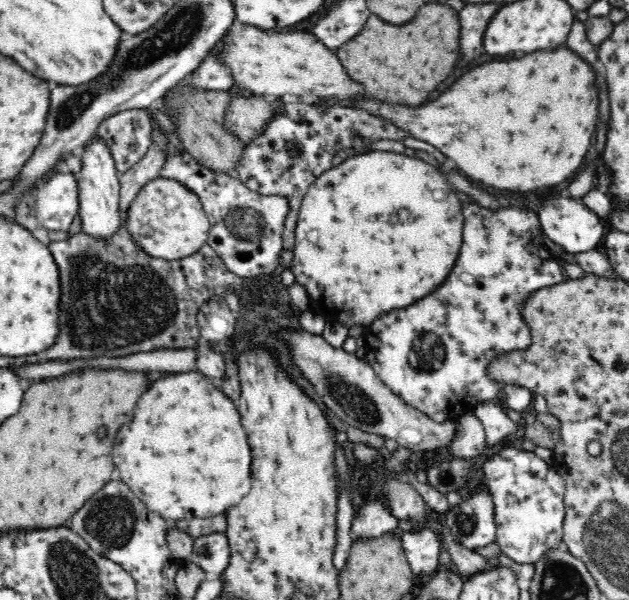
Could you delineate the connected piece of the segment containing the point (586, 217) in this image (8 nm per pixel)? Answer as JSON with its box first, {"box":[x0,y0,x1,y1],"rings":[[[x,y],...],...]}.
{"box":[536,195,608,253],"rings":[[[548,195],[536,212],[541,223],[541,229],[546,237],[560,245],[567,253],[582,253],[590,249],[602,247],[603,239],[608,231],[608,225],[601,217],[592,211],[580,199],[571,195]]]}

